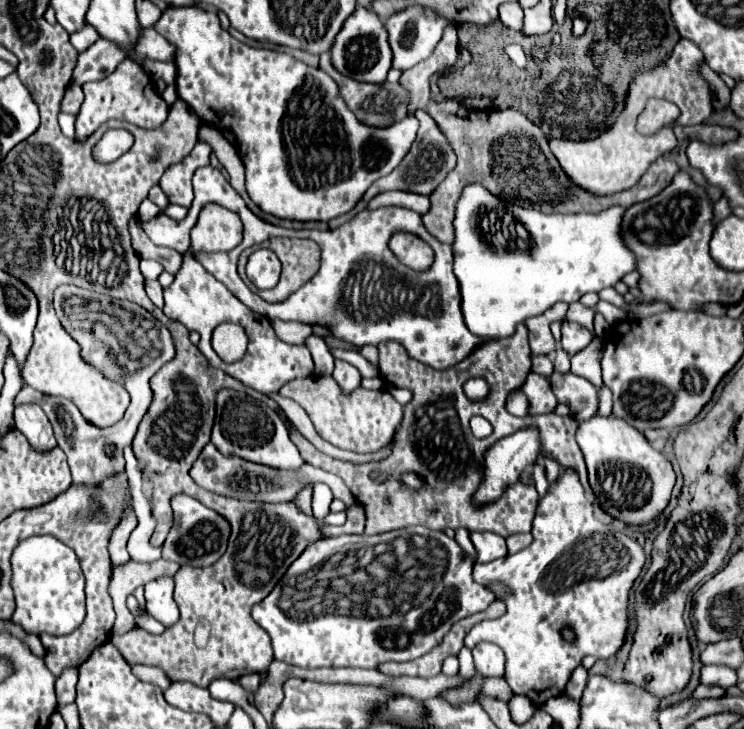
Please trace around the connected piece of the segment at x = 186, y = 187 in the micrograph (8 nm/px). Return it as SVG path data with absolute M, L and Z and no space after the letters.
M204 142L195 144L193 150L181 162L170 166L160 180L162 190L170 198L172 204L190 206L192 198L192 176L196 168L206 166L210 162L210 146Z

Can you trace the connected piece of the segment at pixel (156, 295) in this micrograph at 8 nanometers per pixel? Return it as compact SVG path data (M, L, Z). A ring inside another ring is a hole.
M145 280L144 283L146 293L153 304L162 309L164 307L163 287L158 280ZM150 282L150 283L147 283Z

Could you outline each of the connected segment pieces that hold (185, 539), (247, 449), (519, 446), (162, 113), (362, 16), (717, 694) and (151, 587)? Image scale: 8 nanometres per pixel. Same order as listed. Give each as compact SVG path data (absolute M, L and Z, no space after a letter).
M178 494L172 498L172 510L174 510L174 526L162 546L162 558L178 564L190 564L190 566L214 564L226 552L230 524L214 510L206 508L204 504L200 504L198 500L186 494Z
M224 388L216 394L216 420L212 428L212 444L224 456L240 456L250 462L272 468L298 468L304 464L298 448L288 438L288 424L264 402L250 398L244 392Z
M524 428L508 438L502 438L500 442L496 442L488 452L486 452L486 468L484 468L484 480L474 496L476 502L494 502L496 498L502 496L502 492L514 484L518 480L518 476L536 462L540 454L540 436L536 432L536 428Z
M128 58L104 80L88 82L82 88L84 88L86 98L82 102L82 108L80 108L78 120L76 120L76 140L80 140L80 142L86 140L100 124L104 124L110 118L126 120L126 122L136 124L136 126L146 128L146 130L158 128L162 124L162 120L166 120L168 106L160 96L156 96L152 78L146 76L144 70Z
M358 6L352 12L332 46L332 64L336 66L336 70L360 82L380 84L386 80L392 68L392 50L388 48L388 30L384 28L384 22L376 16L376 12L364 6Z
M700 684L696 688L696 692L692 694L692 698L722 698L726 694L726 688L720 688L720 686L706 686L706 684Z
M156 578L144 586L144 598L146 598L146 610L166 628L176 624L180 612L174 598L174 582L172 578Z

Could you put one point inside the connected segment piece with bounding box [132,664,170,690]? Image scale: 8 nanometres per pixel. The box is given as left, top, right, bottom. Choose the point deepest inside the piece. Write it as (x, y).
(147, 673)

